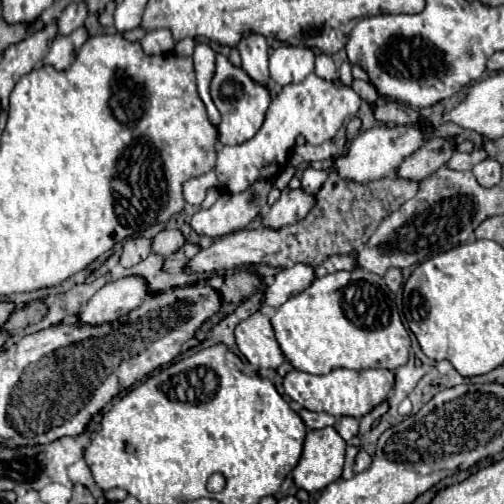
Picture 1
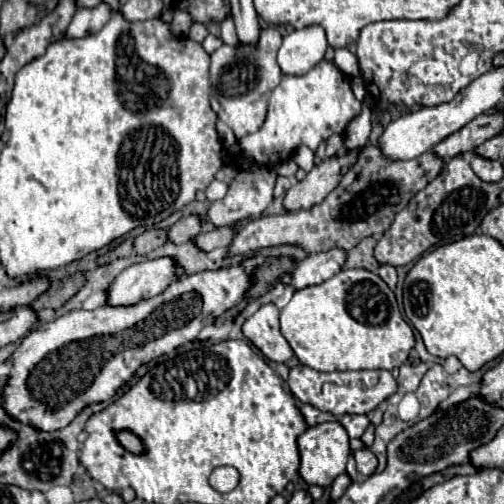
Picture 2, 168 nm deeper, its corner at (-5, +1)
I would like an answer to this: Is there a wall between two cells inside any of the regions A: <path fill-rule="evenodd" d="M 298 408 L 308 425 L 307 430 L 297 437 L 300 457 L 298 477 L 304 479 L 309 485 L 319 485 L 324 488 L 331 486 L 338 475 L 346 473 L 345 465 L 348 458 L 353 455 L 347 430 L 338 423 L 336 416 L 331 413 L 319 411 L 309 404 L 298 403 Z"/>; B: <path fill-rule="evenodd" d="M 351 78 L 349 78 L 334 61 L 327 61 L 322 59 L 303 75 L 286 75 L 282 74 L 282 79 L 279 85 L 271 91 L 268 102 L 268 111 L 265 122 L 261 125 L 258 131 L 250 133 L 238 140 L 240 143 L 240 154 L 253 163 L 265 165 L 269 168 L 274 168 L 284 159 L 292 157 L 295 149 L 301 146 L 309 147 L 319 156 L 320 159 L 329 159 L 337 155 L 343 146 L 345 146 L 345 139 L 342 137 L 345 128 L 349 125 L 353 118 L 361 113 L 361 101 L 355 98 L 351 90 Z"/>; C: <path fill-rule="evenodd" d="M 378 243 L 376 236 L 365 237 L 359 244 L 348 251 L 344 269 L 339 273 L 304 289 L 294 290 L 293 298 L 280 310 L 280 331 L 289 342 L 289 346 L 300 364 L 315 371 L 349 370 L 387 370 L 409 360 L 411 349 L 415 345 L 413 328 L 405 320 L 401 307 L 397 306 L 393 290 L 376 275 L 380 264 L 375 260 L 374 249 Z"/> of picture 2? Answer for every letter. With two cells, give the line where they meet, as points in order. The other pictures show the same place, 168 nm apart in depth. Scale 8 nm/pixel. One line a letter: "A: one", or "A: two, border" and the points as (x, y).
A: two, border (336, 419), (322, 422), (308, 426)
B: two, border (341, 134), (331, 134), (316, 148), (315, 152)
C: two, border (344, 268), (360, 267), (375, 272)

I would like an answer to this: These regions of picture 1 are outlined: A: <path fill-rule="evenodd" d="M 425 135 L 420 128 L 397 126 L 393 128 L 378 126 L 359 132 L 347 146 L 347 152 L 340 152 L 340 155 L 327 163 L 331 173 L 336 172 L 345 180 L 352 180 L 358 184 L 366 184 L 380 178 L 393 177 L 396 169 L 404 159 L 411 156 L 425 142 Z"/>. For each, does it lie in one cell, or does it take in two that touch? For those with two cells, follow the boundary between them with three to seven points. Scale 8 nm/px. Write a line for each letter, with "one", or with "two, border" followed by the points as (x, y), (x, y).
A: one

